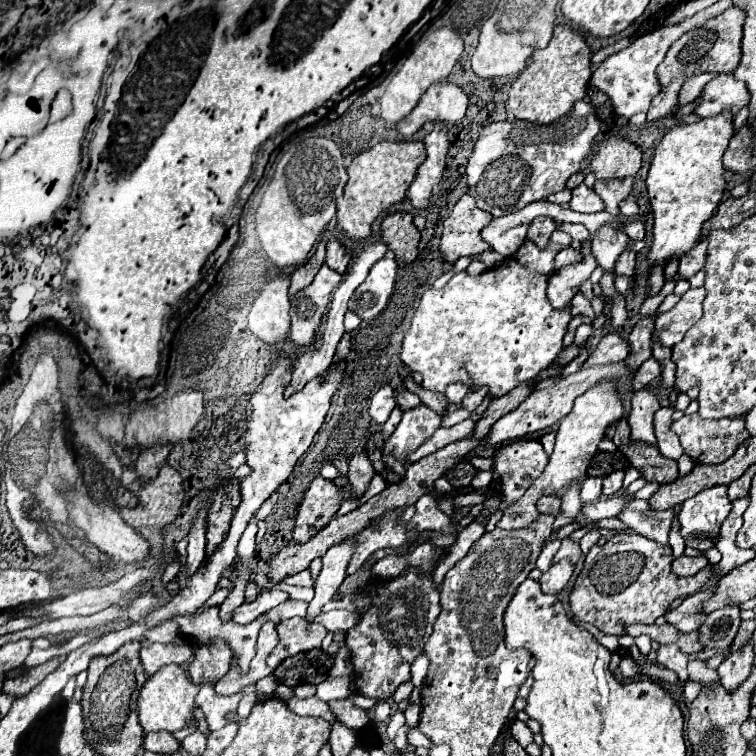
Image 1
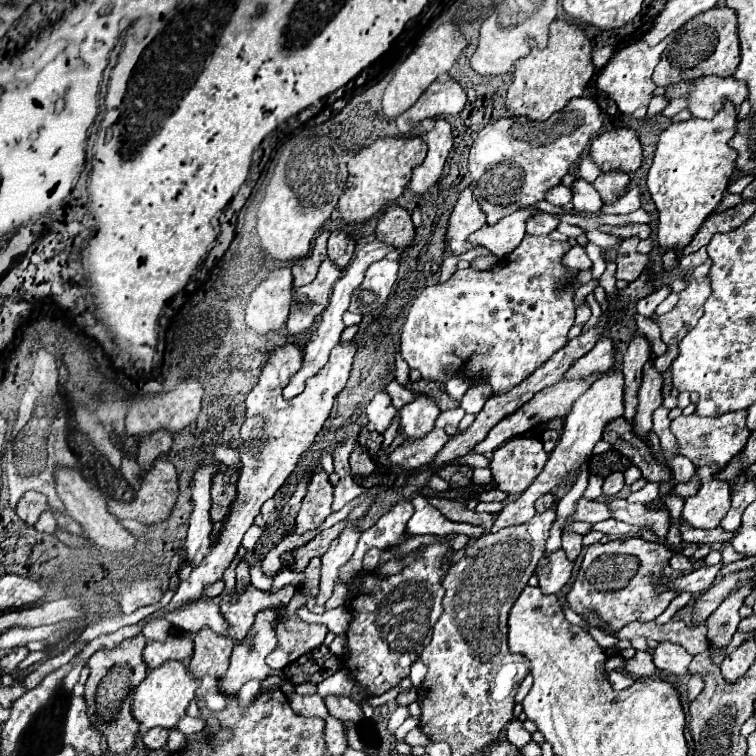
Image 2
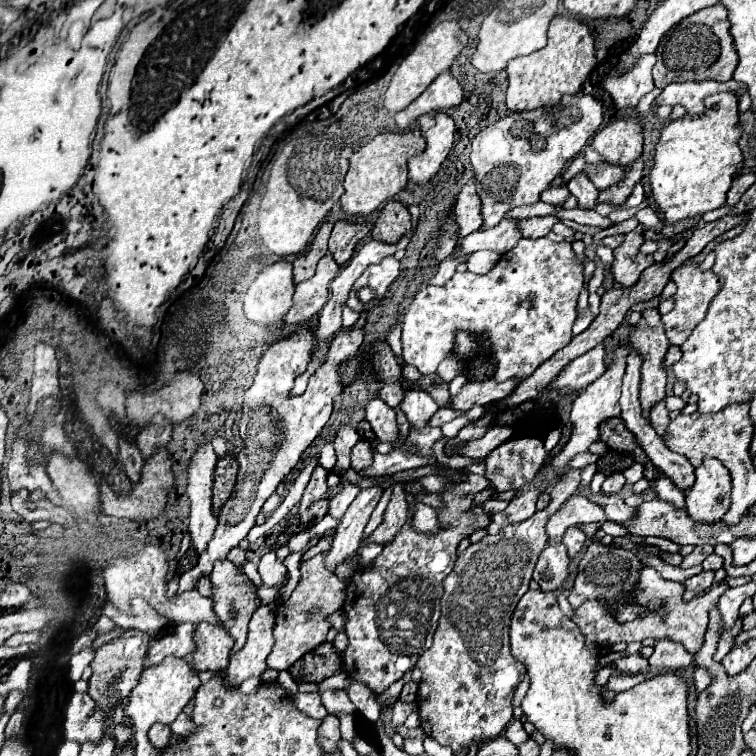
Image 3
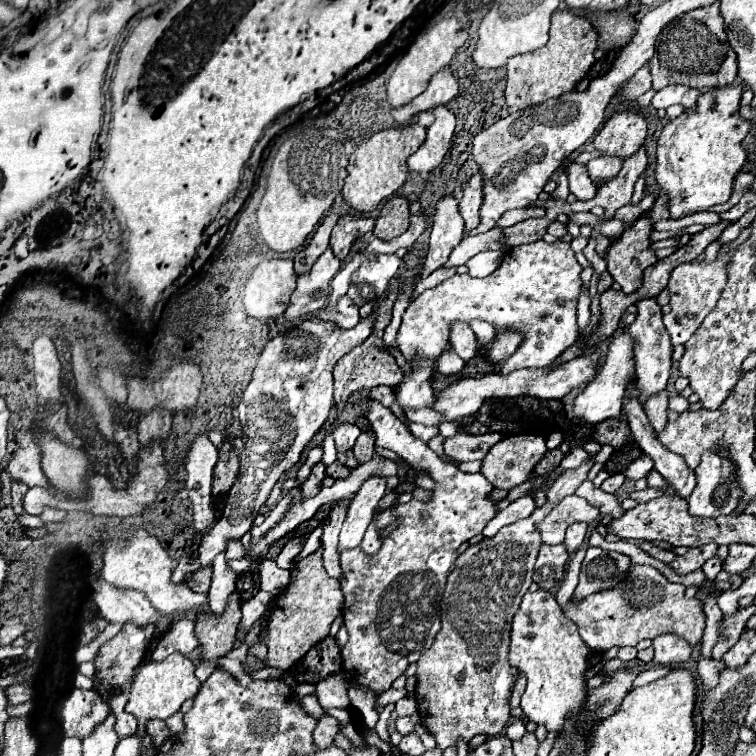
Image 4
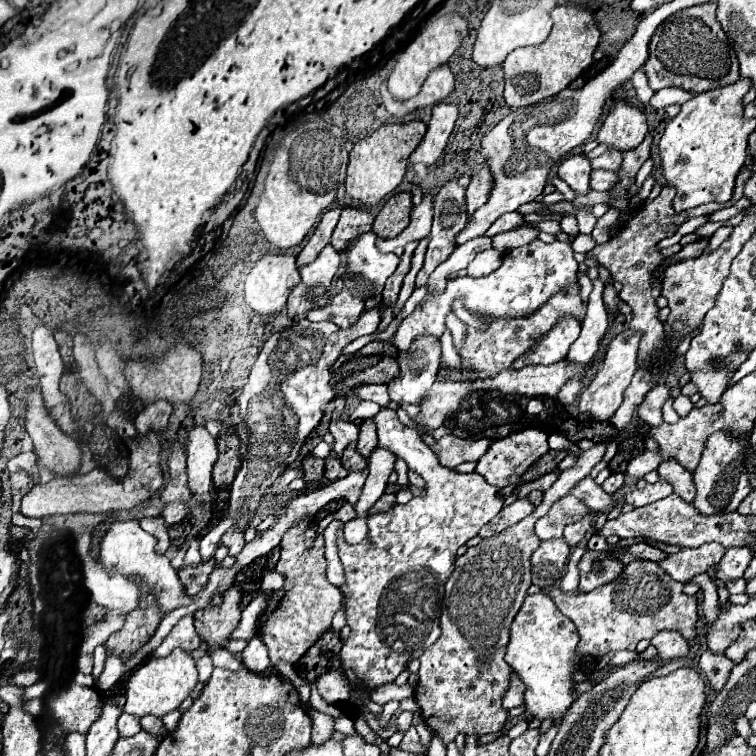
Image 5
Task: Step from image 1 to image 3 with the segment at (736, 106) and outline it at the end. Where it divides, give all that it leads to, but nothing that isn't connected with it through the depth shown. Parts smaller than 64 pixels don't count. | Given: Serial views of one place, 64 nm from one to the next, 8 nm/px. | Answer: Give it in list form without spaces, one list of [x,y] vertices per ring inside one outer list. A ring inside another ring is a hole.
[[[702,80],[702,82],[684,82],[684,84],[668,84],[662,94],[656,98],[658,106],[664,104],[682,104],[688,114],[702,116],[704,114],[704,98],[720,92],[734,92],[738,98],[744,94],[744,84],[736,80],[716,82],[716,80]]]

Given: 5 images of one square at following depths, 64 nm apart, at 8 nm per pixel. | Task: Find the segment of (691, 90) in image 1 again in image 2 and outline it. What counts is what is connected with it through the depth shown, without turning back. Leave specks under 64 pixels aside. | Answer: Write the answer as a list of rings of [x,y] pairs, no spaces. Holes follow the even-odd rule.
[[[678,96],[678,98],[674,98],[668,106],[666,106],[666,110],[662,112],[664,116],[674,116],[674,114],[678,114],[678,112],[682,112],[684,108],[688,108],[688,96]]]

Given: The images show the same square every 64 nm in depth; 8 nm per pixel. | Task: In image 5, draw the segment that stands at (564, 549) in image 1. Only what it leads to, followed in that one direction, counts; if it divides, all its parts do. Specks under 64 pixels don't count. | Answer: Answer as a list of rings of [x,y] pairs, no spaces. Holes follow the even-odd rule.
[[[586,516],[586,518],[582,518],[582,520],[578,520],[578,522],[572,522],[572,524],[568,524],[568,526],[564,528],[564,540],[568,542],[570,548],[574,548],[574,546],[580,544],[580,540],[582,540],[584,534],[588,532],[590,524],[592,524],[592,516]]]

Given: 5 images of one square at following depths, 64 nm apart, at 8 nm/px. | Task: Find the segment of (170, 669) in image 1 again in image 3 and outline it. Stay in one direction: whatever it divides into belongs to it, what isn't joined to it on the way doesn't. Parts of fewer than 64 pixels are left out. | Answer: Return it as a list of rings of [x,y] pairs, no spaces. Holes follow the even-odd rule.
[[[168,656],[168,658],[164,658],[164,662],[160,662],[156,666],[148,666],[142,672],[142,678],[140,678],[138,686],[130,692],[128,706],[126,706],[126,716],[132,720],[132,726],[134,726],[136,750],[146,752],[148,728],[156,722],[172,724],[176,720],[176,716],[184,710],[184,706],[194,698],[198,686],[200,686],[198,674],[192,672],[188,662],[184,662],[182,658]]]

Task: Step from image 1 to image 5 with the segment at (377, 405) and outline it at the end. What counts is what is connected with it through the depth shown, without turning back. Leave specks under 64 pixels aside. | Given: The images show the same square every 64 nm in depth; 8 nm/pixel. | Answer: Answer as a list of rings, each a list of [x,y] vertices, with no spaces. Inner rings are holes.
[[[382,408],[372,420],[378,428],[378,446],[388,448],[390,452],[400,456],[410,470],[426,478],[426,494],[420,498],[412,498],[404,506],[394,504],[390,510],[370,516],[370,540],[350,546],[342,540],[342,530],[338,532],[338,554],[346,574],[346,582],[340,586],[340,590],[346,598],[346,622],[352,630],[340,650],[342,672],[352,684],[360,684],[368,690],[394,682],[396,676],[406,670],[408,662],[420,658],[424,648],[428,648],[440,636],[442,594],[444,584],[454,570],[456,550],[470,538],[474,538],[480,528],[488,524],[504,506],[504,500],[496,496],[498,488],[488,484],[478,472],[460,474],[452,468],[444,468],[440,460],[436,460],[436,454],[422,442],[422,436],[416,430],[404,426],[394,410]]]

